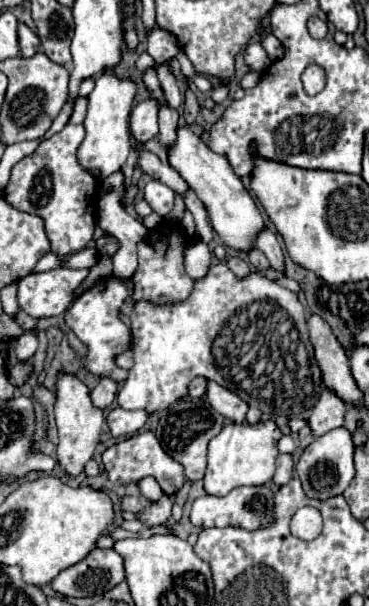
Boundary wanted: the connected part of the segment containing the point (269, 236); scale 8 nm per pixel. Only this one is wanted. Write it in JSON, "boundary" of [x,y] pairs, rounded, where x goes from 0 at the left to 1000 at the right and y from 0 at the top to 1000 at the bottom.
{"boundary":[[[713,376],[696,389],[691,389],[691,409],[702,409],[707,416],[718,416],[718,422],[729,426],[734,432],[734,442],[745,446],[767,446],[767,416],[762,416],[762,406],[751,399],[751,389],[729,380],[729,376]]]}

